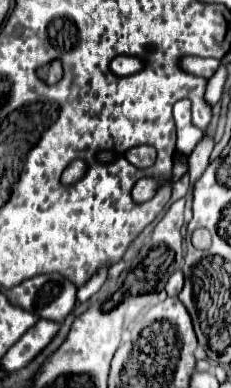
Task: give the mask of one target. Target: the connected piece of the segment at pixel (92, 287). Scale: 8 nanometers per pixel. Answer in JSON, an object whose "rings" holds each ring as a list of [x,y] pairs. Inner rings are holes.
{"rings":[[[101,269],[91,281],[87,281],[87,285],[79,287],[79,291],[77,291],[77,299],[79,299],[81,303],[85,303],[89,297],[93,297],[93,295],[101,289],[101,285],[105,283],[105,279],[107,279],[107,269]]]}

